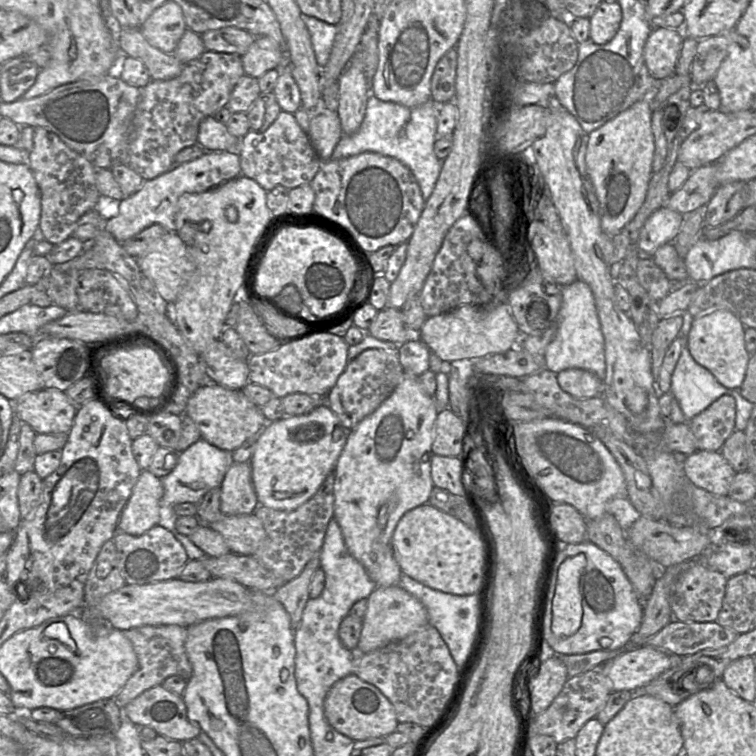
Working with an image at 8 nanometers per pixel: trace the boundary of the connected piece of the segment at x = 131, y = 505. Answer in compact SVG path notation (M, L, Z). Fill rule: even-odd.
M142 470L120 514L117 531L140 536L156 526L163 493L161 478Z

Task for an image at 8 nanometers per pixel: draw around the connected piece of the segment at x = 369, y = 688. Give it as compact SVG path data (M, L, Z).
M353 673L338 680L330 688L324 700L324 715L335 730L354 741L384 738L395 732L399 723L389 699L377 687Z

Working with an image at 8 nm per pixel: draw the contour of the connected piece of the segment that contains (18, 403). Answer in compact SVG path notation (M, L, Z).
M42 388L27 393L12 403L14 414L30 425L36 434L68 433L77 409L65 392L56 388Z

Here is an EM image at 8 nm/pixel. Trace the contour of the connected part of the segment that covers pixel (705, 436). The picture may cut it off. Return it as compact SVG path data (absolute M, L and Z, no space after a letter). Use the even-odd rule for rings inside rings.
M723 395L686 421L694 436L696 450L720 451L735 430L735 400Z

